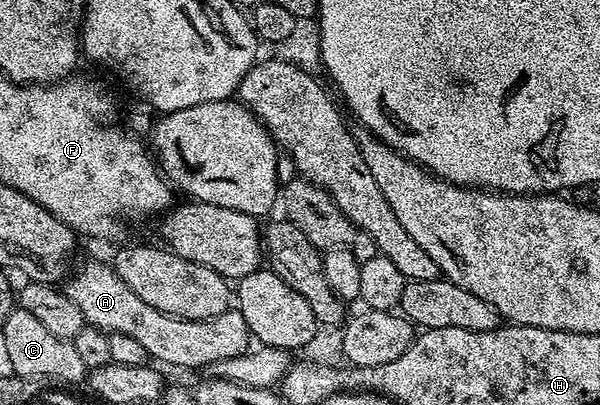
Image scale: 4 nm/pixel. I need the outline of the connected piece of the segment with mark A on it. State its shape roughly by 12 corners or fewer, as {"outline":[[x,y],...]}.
{"outline":[[88,263],[66,293],[85,324],[153,360],[206,369],[250,347],[246,317],[163,315]]}

